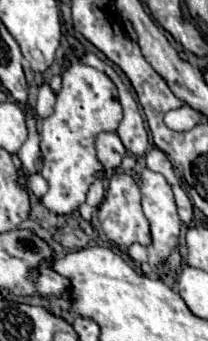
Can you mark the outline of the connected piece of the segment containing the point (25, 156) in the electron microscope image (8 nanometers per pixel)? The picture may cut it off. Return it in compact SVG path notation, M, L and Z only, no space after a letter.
M30 107L28 113L26 113L26 123L28 123L28 139L26 143L22 145L22 149L18 151L18 157L24 165L24 169L28 173L40 173L42 171L42 153L40 153L40 137L36 133L36 121L34 121L34 109Z

